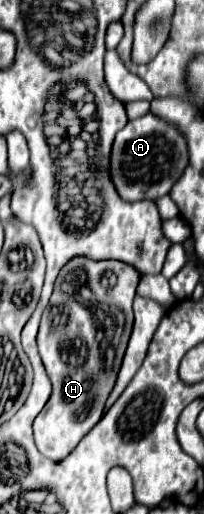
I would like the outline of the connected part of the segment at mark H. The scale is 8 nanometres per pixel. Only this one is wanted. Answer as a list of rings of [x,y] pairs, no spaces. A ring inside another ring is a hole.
[[[74,257],[60,269],[38,331],[38,351],[52,381],[52,395],[34,421],[36,447],[44,457],[62,461],[102,417],[132,333],[132,299],[136,295],[136,287],[142,297],[154,299],[167,309],[178,303],[166,277],[140,277],[132,265],[122,261],[92,261],[88,257]],[[106,271],[116,275],[116,285],[112,289],[102,287]],[[78,277],[82,277],[82,285]],[[66,281],[74,285],[70,293],[62,289]]]

